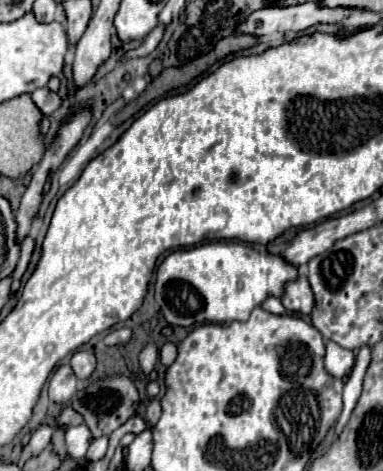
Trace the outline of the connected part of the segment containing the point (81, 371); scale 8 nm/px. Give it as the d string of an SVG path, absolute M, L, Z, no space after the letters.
M87 349L75 351L73 357L71 357L71 367L73 367L77 379L85 381L95 369L95 355L93 355L93 351L87 351Z

